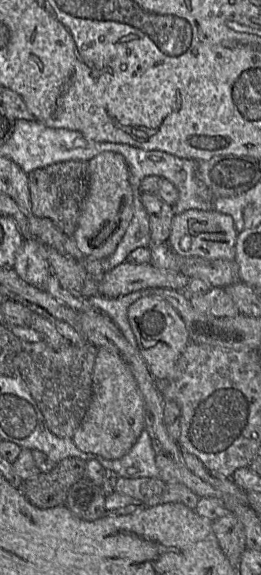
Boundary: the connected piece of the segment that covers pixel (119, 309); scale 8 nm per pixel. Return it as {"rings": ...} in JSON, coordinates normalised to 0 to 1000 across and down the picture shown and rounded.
{"rings":[[[544,504],[452,518],[364,513],[333,520],[360,537],[418,550],[498,600],[525,605],[525,593],[490,557],[490,537],[517,523],[559,515],[563,504]]]}

